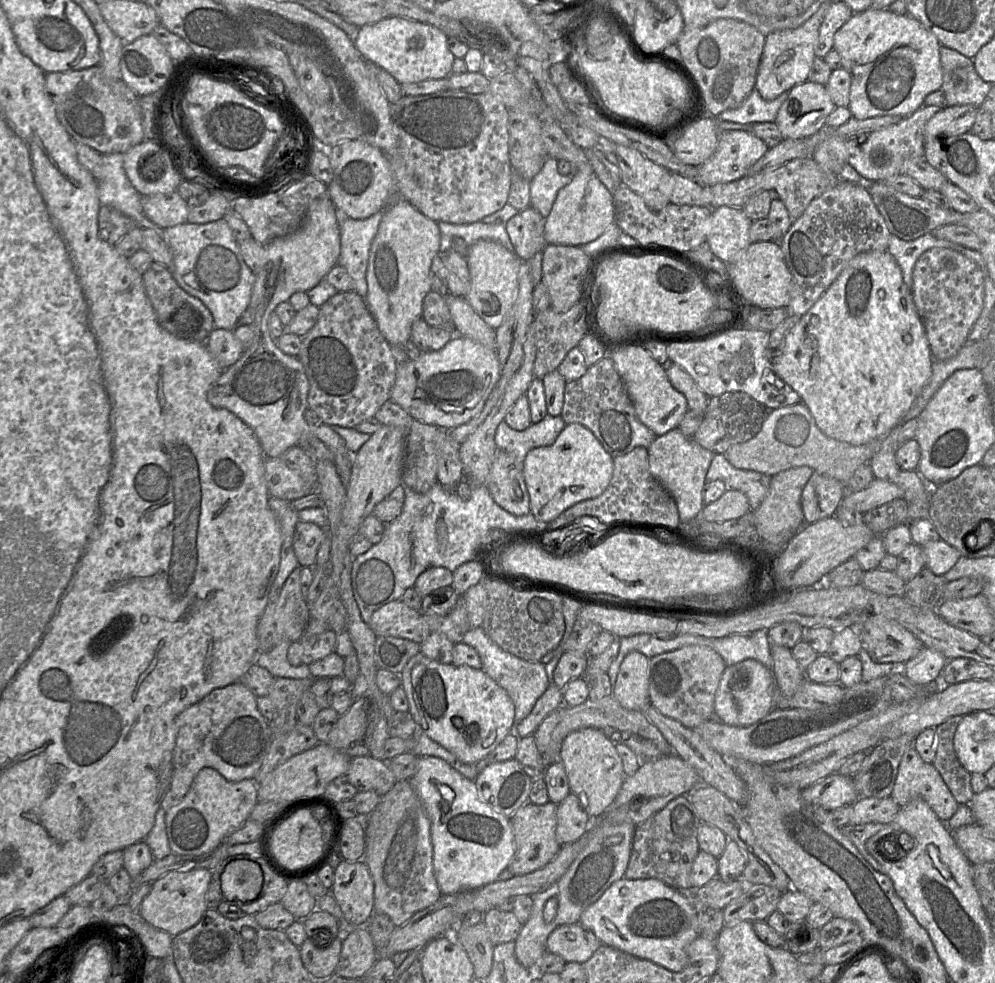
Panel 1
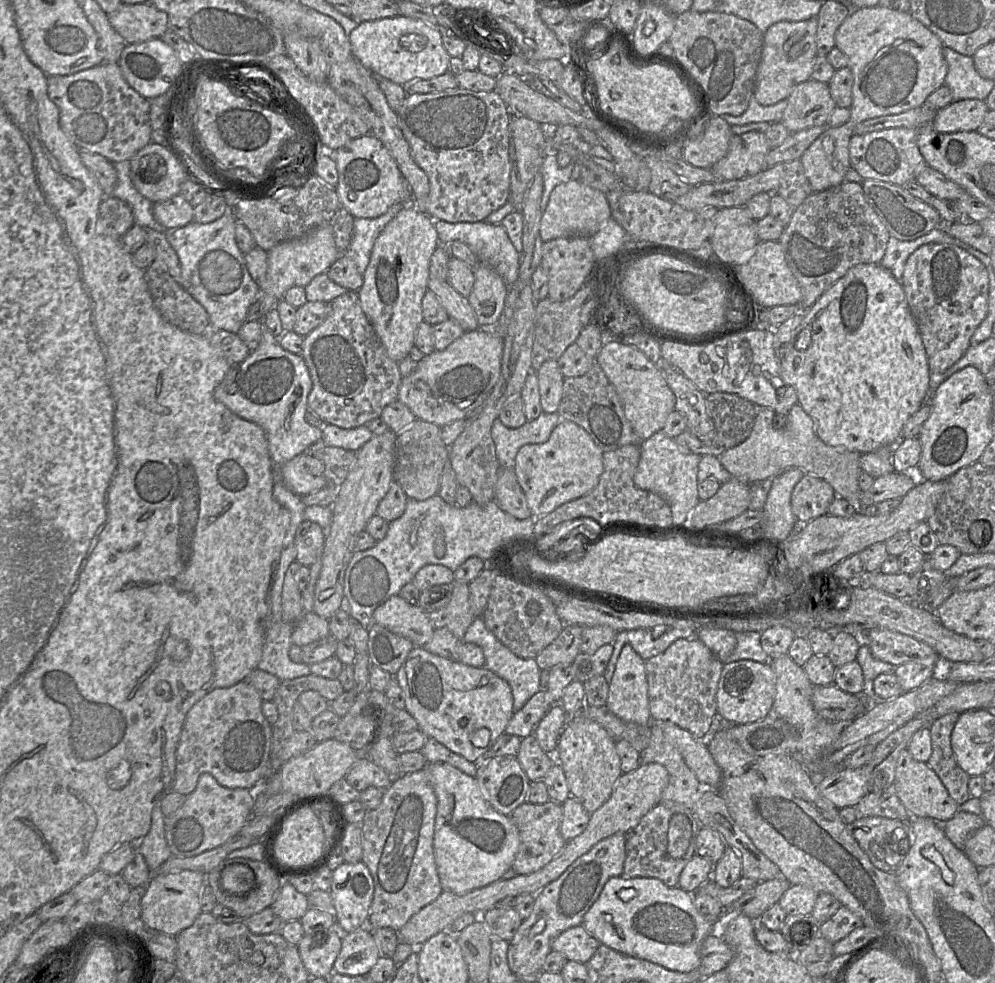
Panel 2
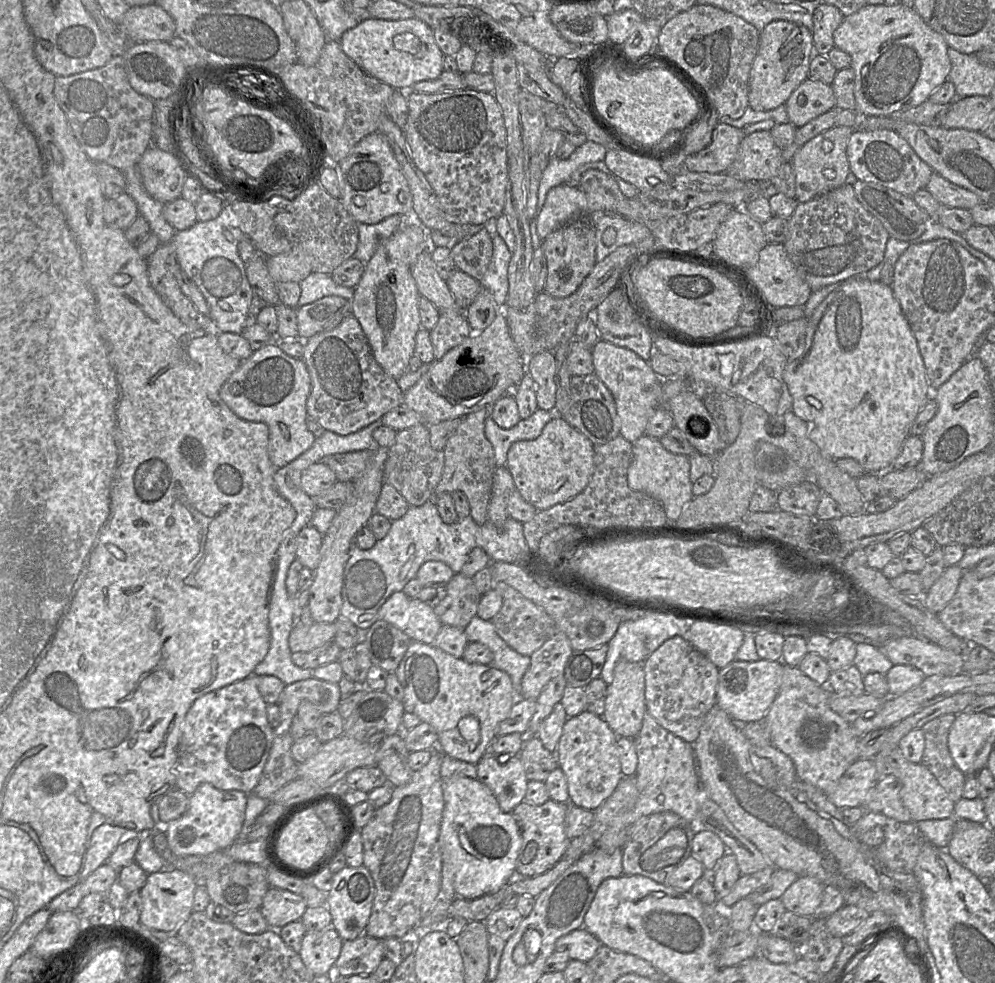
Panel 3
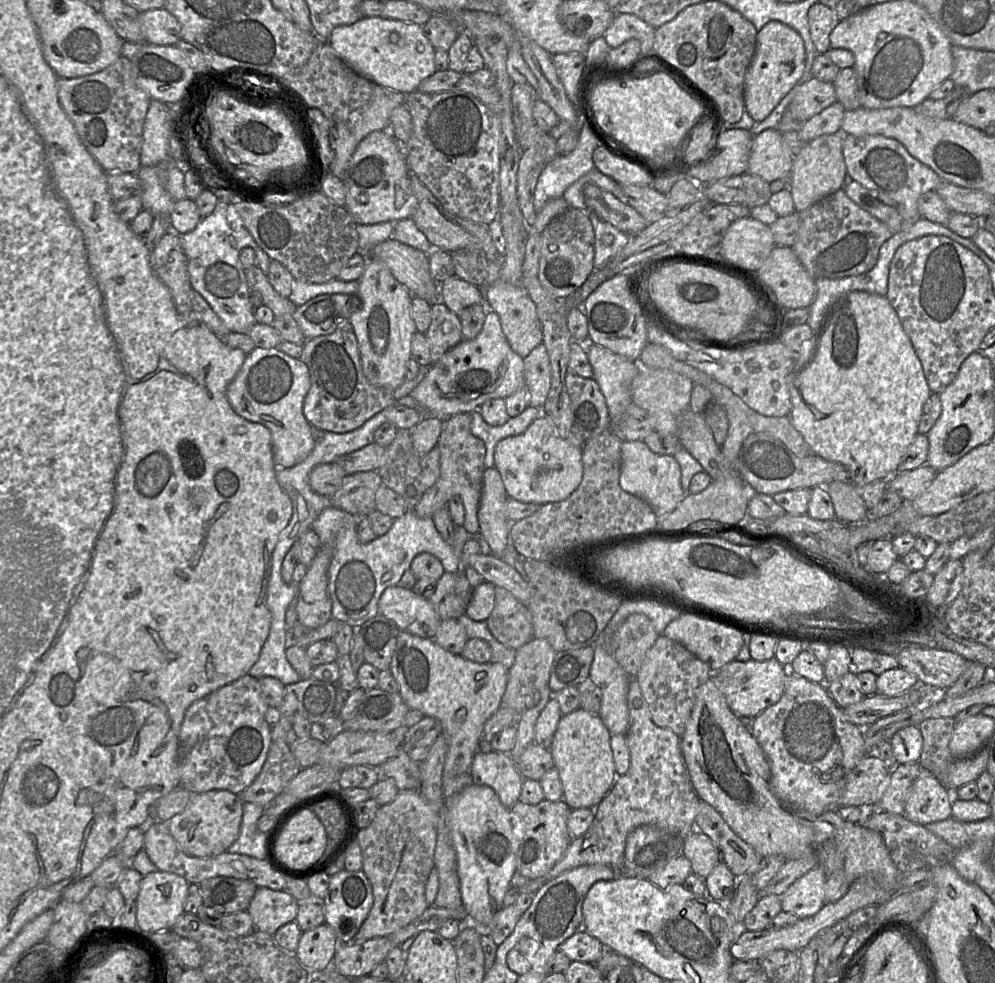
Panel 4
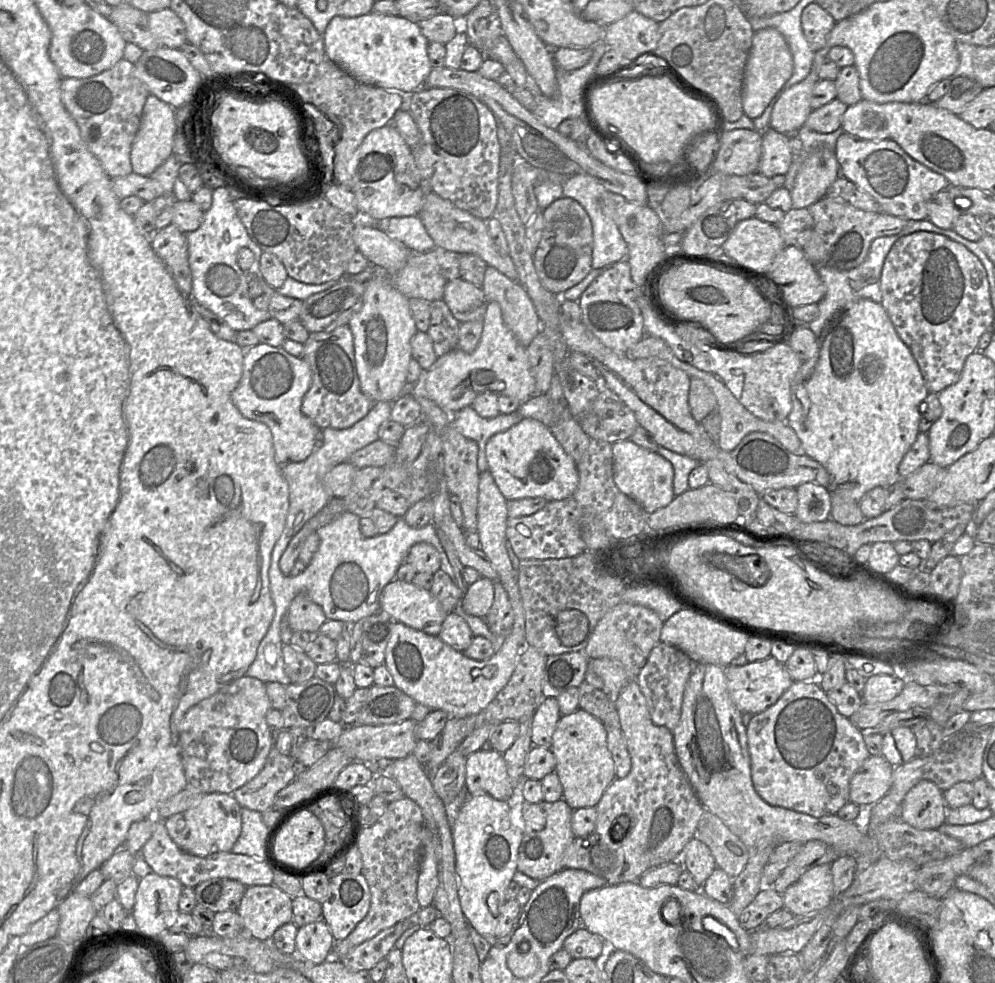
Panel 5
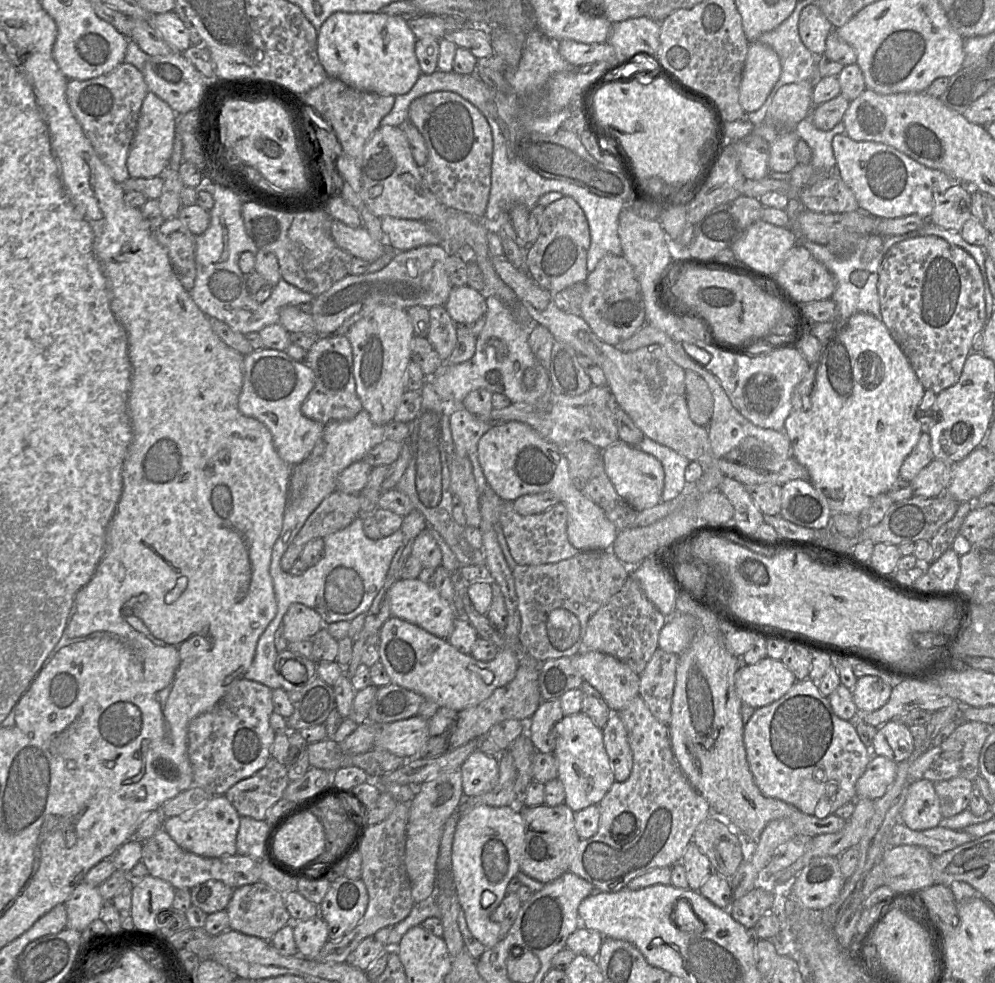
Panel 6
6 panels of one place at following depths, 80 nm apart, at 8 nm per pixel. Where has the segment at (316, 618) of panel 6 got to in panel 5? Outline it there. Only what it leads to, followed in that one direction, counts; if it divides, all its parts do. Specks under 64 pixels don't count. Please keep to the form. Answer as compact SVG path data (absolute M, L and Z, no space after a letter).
M300 593L288 608L288 622L292 631L317 634L327 620L321 606L313 602L306 593Z

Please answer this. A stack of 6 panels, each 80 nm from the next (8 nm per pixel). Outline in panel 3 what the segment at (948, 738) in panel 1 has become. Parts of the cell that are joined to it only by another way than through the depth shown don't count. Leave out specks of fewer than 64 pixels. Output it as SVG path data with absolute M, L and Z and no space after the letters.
M956 714L942 715L921 728L925 735L921 763L937 778L954 802L963 798L963 789L968 778L954 762L948 747L950 729L956 716Z

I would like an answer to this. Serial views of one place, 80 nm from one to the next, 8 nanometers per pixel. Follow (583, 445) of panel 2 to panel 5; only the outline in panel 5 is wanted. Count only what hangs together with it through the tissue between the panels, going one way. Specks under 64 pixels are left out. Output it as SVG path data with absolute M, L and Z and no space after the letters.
M532 418L494 434L485 447L488 471L507 501L541 497L548 501L570 497L578 486L574 460L566 454L549 427Z

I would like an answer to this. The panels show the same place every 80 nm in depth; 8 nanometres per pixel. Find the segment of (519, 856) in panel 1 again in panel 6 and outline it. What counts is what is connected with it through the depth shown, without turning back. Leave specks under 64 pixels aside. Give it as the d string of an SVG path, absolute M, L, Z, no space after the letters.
M565 803L557 806L517 804L520 804L518 809L525 823L525 849L520 870L537 881L550 883L569 871L576 853L580 837L575 828L575 812Z

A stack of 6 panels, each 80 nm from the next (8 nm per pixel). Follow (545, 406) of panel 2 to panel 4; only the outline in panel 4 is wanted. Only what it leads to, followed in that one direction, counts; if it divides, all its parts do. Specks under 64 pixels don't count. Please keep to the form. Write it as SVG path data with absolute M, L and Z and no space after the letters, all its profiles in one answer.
M537 345L523 360L529 406L542 409L551 384L551 367L545 345Z

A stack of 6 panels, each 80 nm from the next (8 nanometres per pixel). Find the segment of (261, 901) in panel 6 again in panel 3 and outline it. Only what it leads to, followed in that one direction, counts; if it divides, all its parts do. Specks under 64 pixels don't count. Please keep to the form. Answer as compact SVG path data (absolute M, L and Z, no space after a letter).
M270 887L259 910L270 929L281 929L291 922L300 921L307 907L301 894Z

